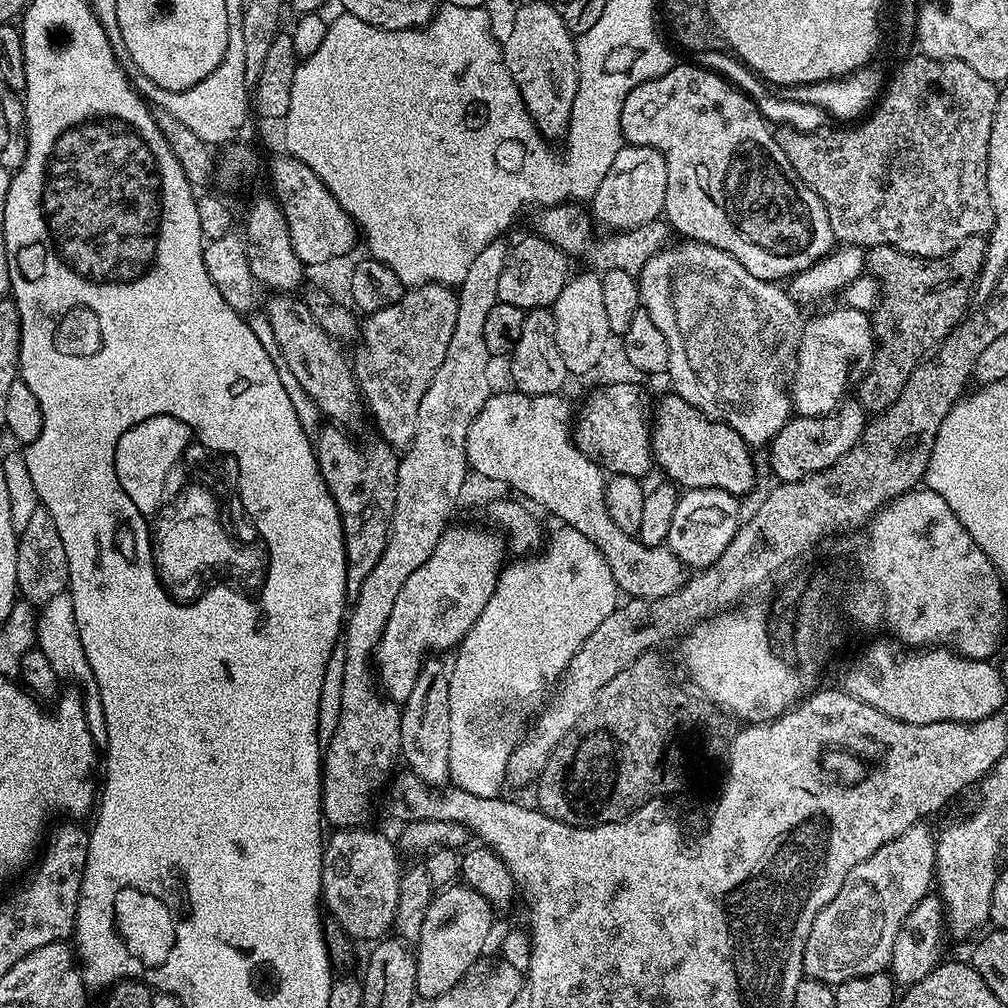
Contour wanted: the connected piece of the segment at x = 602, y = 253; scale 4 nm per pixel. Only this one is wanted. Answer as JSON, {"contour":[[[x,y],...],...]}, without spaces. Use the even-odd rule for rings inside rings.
{"contour":[[[576,202],[541,207],[537,211],[540,213],[536,216],[535,231],[572,258],[584,256],[592,248],[592,260],[597,264],[597,266],[595,265],[597,269],[617,268],[618,270],[638,274],[646,266],[646,262],[650,257],[654,253],[661,251],[669,243],[669,225],[663,219],[658,219],[652,220],[648,224],[643,224],[641,228],[629,228],[617,231],[615,234],[604,234],[608,236],[604,236],[601,240],[596,240],[592,244],[594,220],[585,209],[584,213],[580,208],[583,207]]]}

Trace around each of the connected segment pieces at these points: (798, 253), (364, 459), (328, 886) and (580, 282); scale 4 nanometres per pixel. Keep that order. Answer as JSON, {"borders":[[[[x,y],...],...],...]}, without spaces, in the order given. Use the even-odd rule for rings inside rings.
{"borders":[[[[695,62],[677,63],[666,74],[642,82],[638,86],[634,86],[634,90],[630,90],[630,94],[626,96],[626,102],[622,106],[620,121],[622,122],[622,134],[627,143],[653,148],[664,156],[666,162],[666,202],[663,215],[673,233],[681,232],[681,237],[697,240],[723,252],[729,252],[754,279],[765,282],[780,280],[783,276],[791,278],[804,268],[816,264],[822,257],[833,251],[834,237],[830,230],[830,218],[826,206],[820,201],[818,194],[814,194],[814,190],[810,186],[806,186],[806,182],[802,182],[802,178],[798,178],[798,170],[794,170],[794,166],[790,166],[790,158],[786,158],[786,154],[782,154],[782,146],[778,146],[773,129],[755,107],[751,97],[745,95],[740,88],[729,82],[724,76],[712,72],[710,69],[701,68]]],[[[336,426],[327,427],[314,436],[314,451],[328,492],[340,511],[348,583],[358,586],[366,582],[366,574],[378,566],[378,558],[382,558],[386,550],[396,505],[396,471],[400,456],[385,440],[373,438],[365,444],[355,444],[344,433],[347,431]]],[[[371,827],[341,828],[333,831],[327,837],[322,854],[322,878],[320,879],[320,894],[323,907],[334,923],[339,926],[353,941],[379,941],[389,935],[395,922],[395,912],[398,910],[401,853],[397,845],[387,840],[380,832],[371,832]]],[[[592,272],[573,275],[550,309],[562,362],[566,362],[566,370],[573,377],[599,366],[612,336],[610,322],[606,322],[606,306],[602,303],[602,282],[600,276]]]]}

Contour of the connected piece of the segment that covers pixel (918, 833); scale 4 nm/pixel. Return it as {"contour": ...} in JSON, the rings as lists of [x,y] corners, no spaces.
{"contour":[[[924,822],[916,824],[910,830],[902,833],[898,838],[886,842],[886,846],[882,846],[874,854],[870,854],[870,858],[866,862],[858,862],[858,866],[854,866],[854,870],[850,870],[850,874],[846,874],[846,878],[841,883],[838,894],[834,894],[834,898],[818,914],[818,918],[814,918],[814,926],[810,930],[810,938],[806,940],[806,954],[804,955],[804,975],[807,979],[821,980],[824,984],[835,986],[846,982],[850,978],[878,974],[885,971],[891,965],[892,955],[894,954],[894,940],[898,938],[898,930],[902,930],[902,922],[906,922],[910,910],[914,910],[914,906],[918,906],[918,902],[922,902],[922,898],[929,895],[934,888],[937,837],[934,834],[932,836],[931,830],[927,828],[928,826]]]}

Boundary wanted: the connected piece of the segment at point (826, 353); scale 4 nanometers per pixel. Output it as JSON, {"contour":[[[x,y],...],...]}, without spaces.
{"contour":[[[839,306],[825,316],[816,316],[800,333],[796,373],[790,380],[790,395],[795,411],[801,416],[826,416],[836,411],[845,399],[852,363],[867,357],[874,348],[872,321],[867,311]]]}

